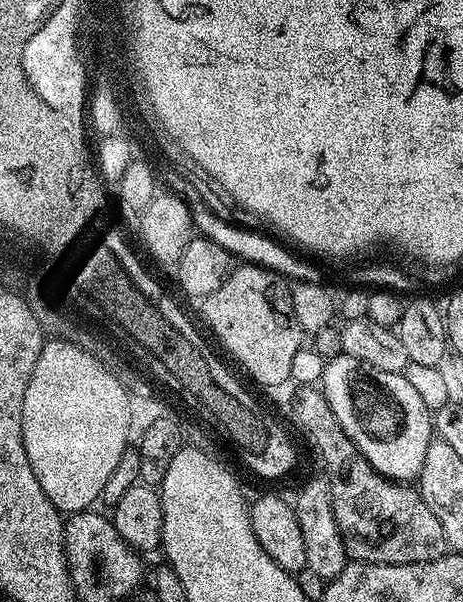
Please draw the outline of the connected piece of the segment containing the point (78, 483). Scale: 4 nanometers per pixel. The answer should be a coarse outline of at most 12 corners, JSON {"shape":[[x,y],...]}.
{"shape":[[45,343],[22,406],[30,466],[61,514],[118,466],[124,392]]}

